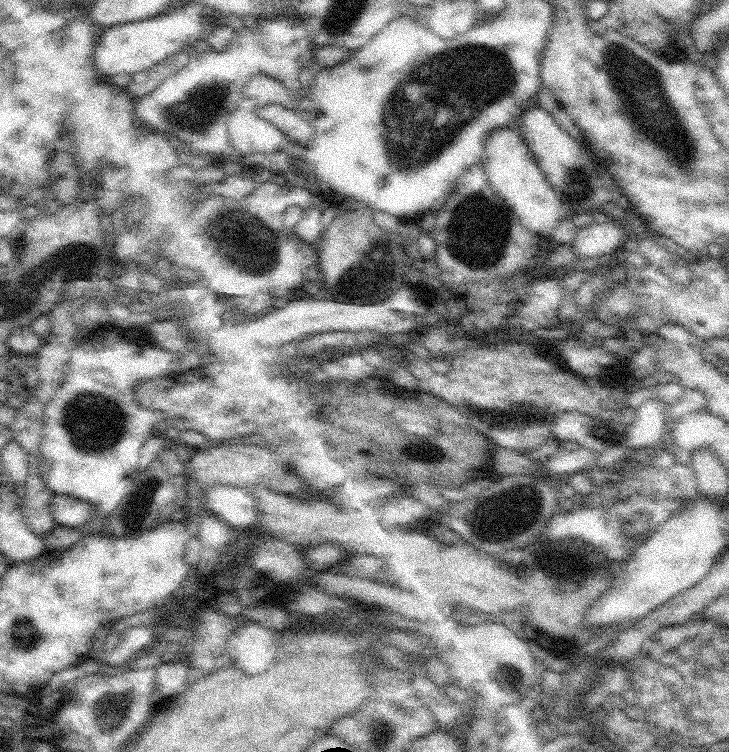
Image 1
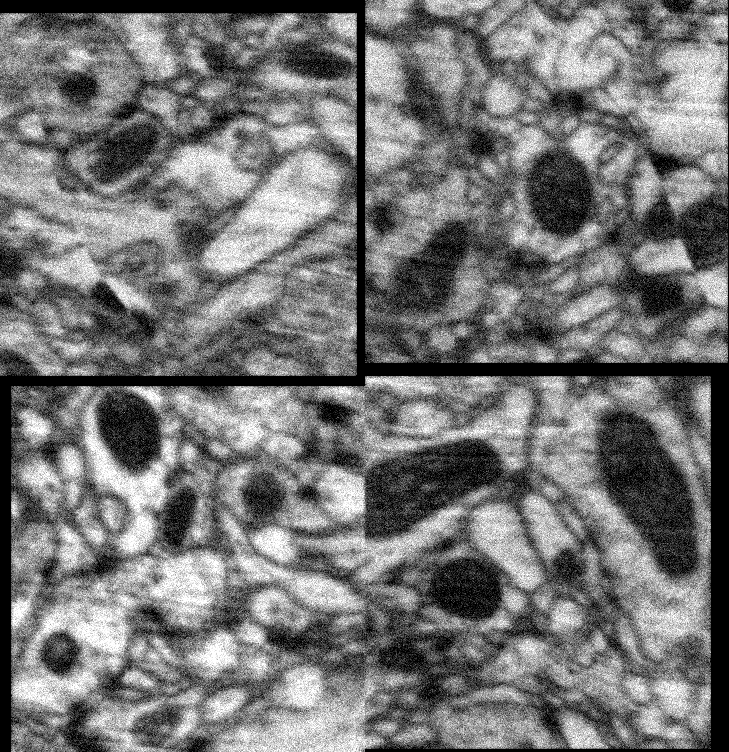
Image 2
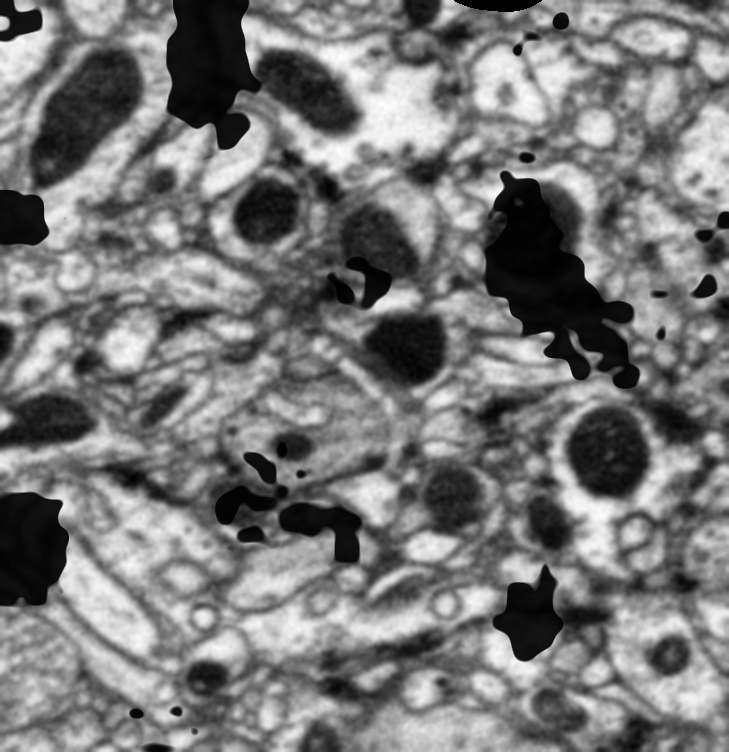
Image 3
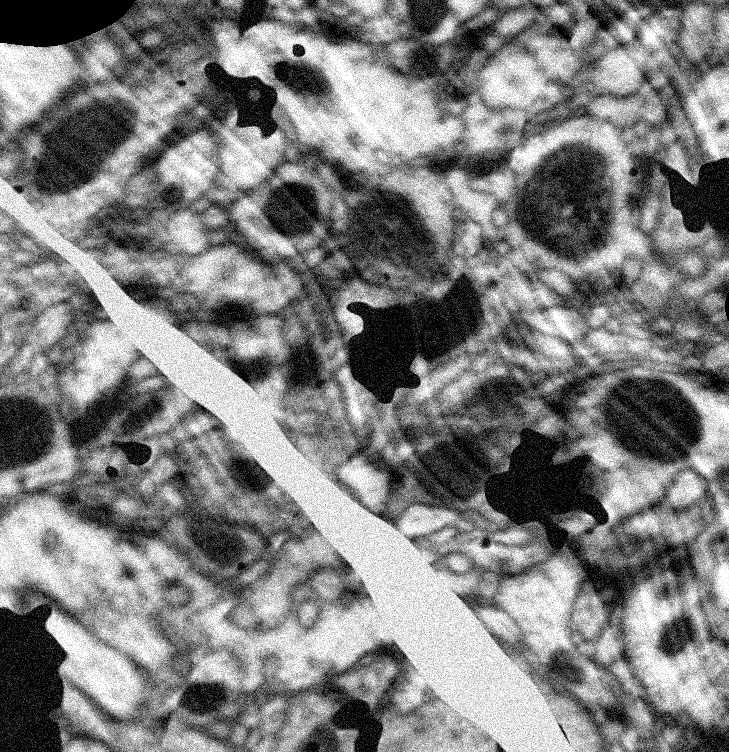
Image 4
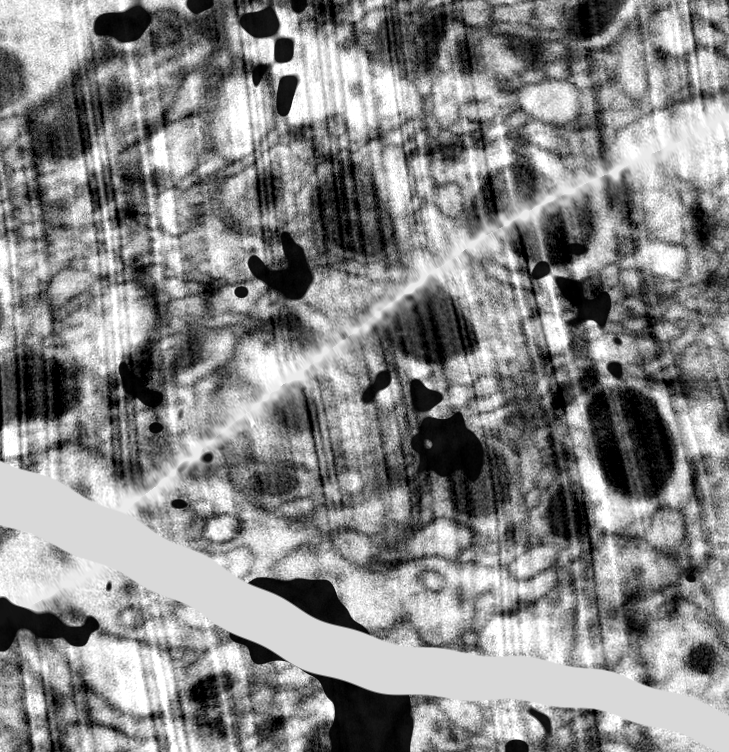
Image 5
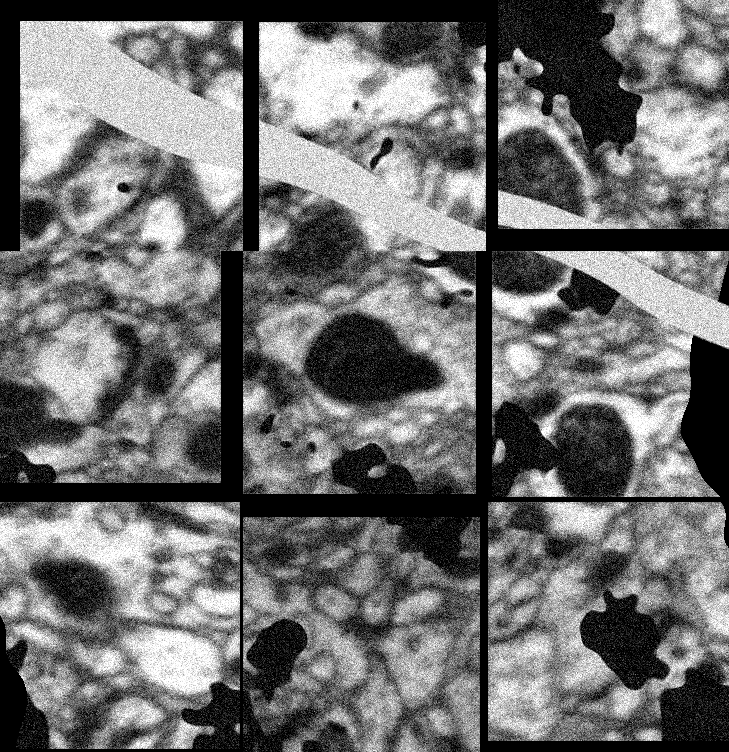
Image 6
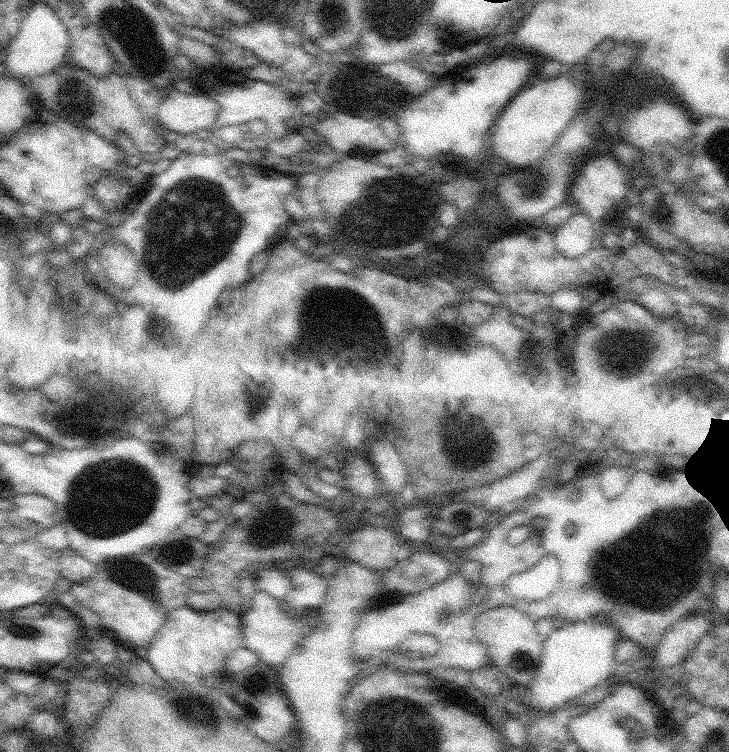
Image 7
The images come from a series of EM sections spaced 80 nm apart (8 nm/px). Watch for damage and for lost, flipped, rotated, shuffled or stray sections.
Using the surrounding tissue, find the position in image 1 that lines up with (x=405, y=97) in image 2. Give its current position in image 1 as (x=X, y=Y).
(x=62, y=131)

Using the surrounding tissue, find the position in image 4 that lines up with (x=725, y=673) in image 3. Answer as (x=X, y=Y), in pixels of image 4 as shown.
(x=726, y=649)

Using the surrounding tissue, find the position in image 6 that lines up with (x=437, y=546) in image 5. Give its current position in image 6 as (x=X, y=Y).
(x=419, y=608)

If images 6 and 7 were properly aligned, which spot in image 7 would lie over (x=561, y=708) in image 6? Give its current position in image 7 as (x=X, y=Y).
(x=146, y=656)

